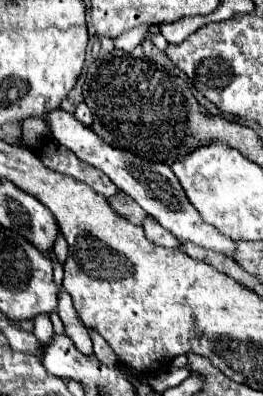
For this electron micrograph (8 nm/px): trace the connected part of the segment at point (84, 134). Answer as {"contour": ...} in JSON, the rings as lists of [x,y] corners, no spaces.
{"contour":[[[63,109],[53,111],[51,115],[45,115],[45,121],[60,145],[73,151],[81,161],[85,161],[105,173],[123,193],[133,197],[151,217],[155,217],[159,221],[159,225],[169,229],[177,241],[181,241],[181,243],[191,241],[203,249],[211,249],[225,257],[233,257],[237,253],[237,243],[233,239],[229,239],[227,235],[221,235],[213,225],[203,221],[203,217],[189,203],[183,187],[179,185],[177,177],[173,175],[173,171],[167,165],[149,163],[145,159],[129,155],[129,151],[121,151],[121,149],[115,149],[115,147],[103,143],[103,139],[99,139],[99,135],[95,135],[89,127],[79,123],[71,113],[67,113]]]}

